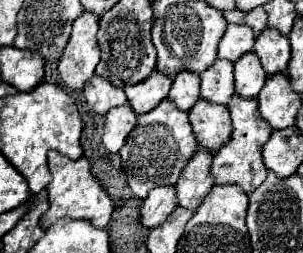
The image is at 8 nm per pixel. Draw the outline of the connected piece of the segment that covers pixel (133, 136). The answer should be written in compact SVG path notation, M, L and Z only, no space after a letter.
M163 99L155 109L137 117L137 125L129 133L129 139L121 147L121 165L127 177L127 183L135 197L145 199L151 189L157 185L175 185L185 163L193 155L193 147L197 147L195 135L189 127L187 113L177 109L177 105Z

